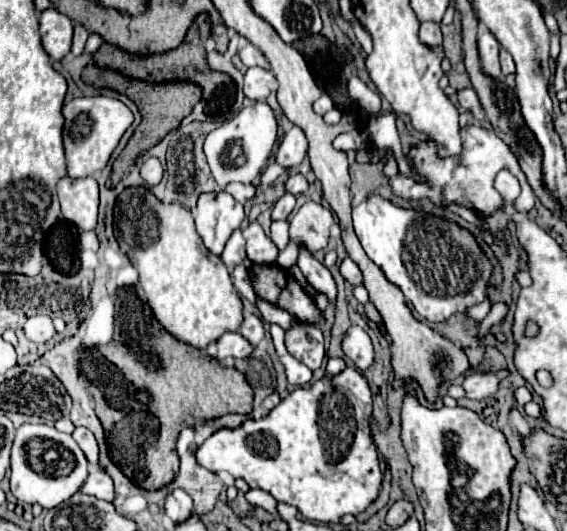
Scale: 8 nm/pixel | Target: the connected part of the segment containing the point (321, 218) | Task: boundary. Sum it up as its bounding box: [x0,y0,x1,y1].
[276,201,334,269]

